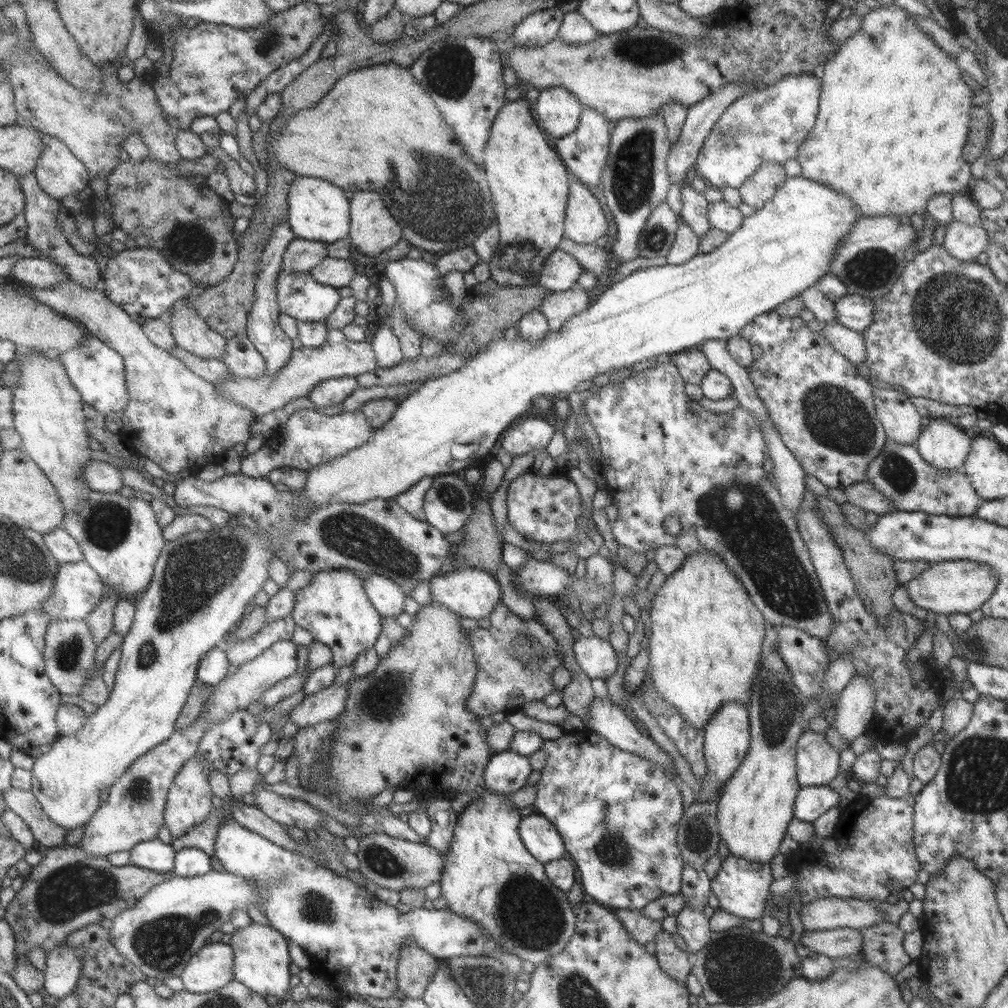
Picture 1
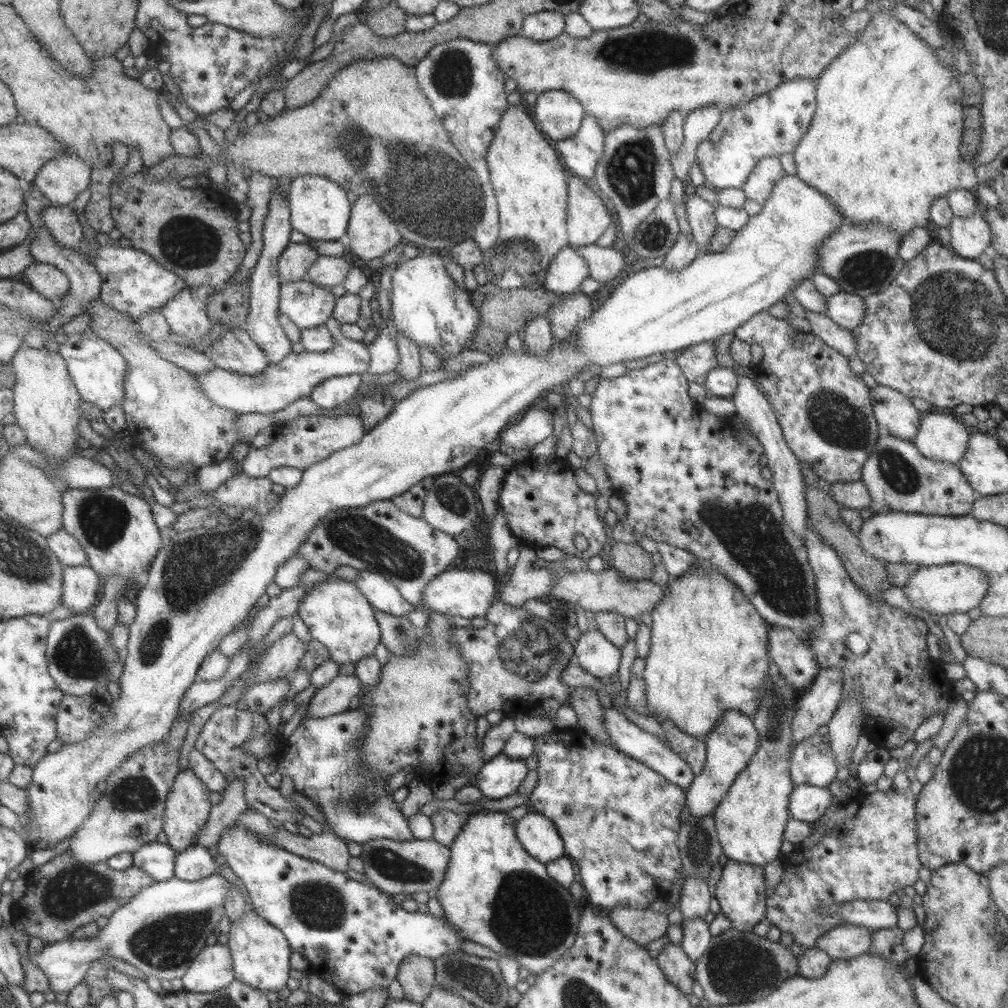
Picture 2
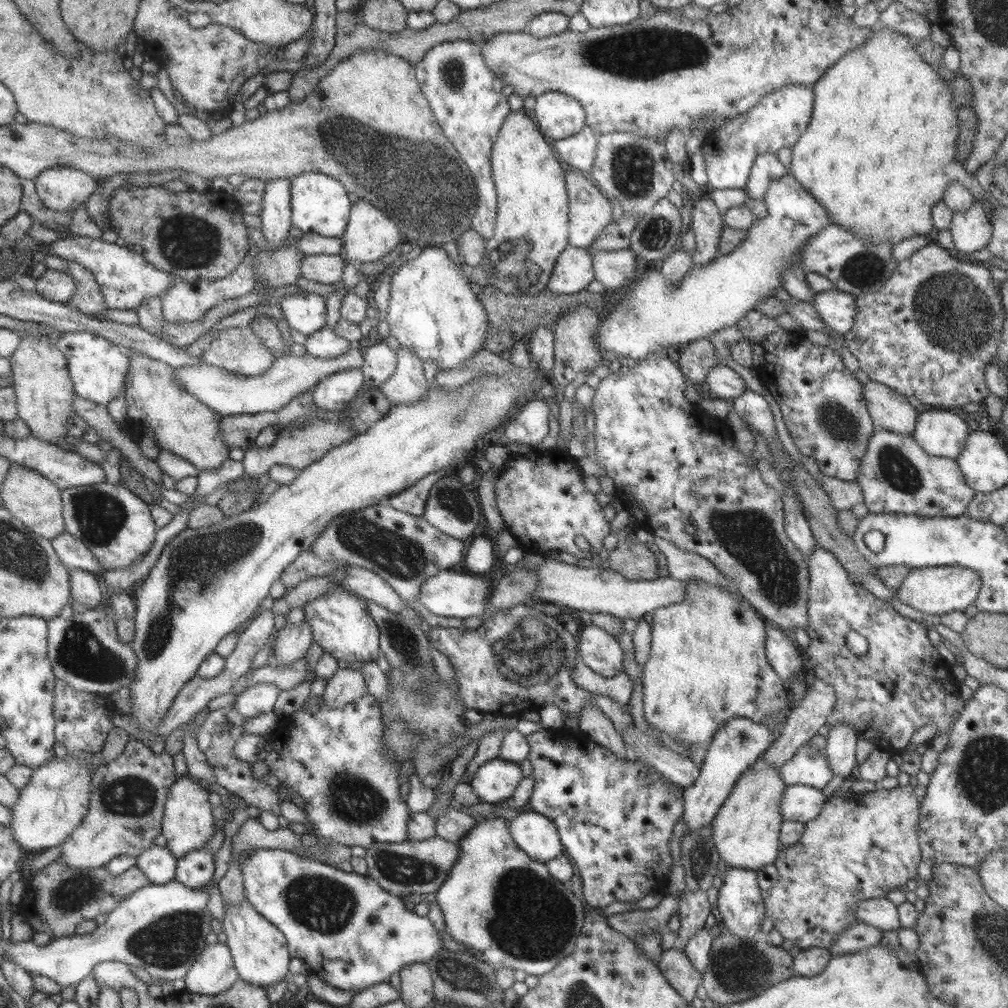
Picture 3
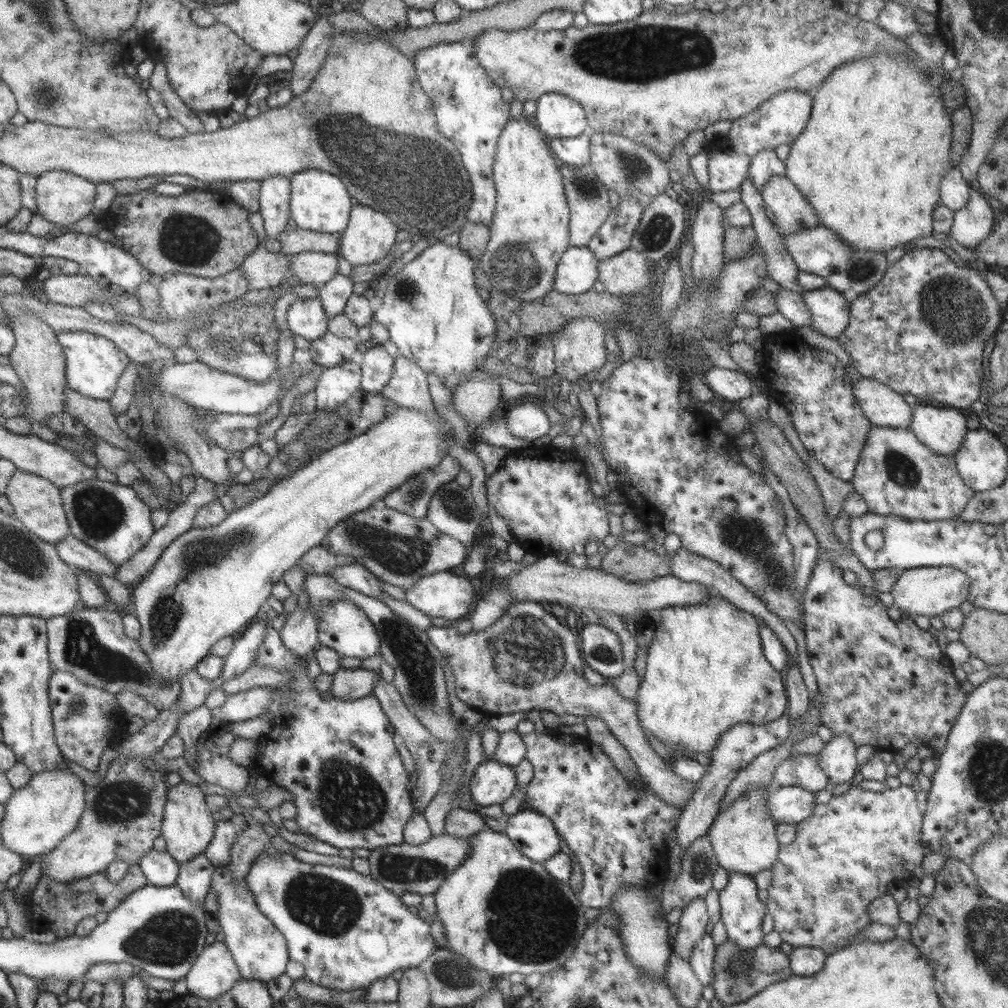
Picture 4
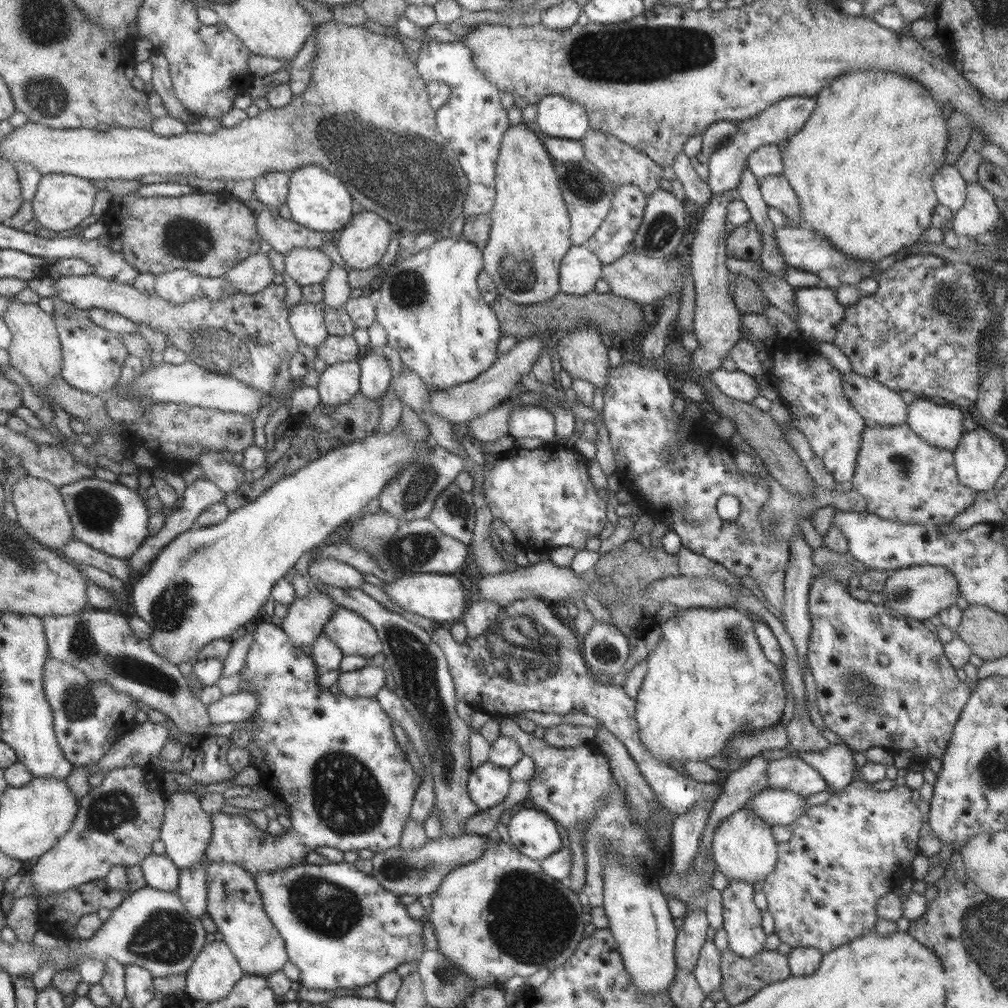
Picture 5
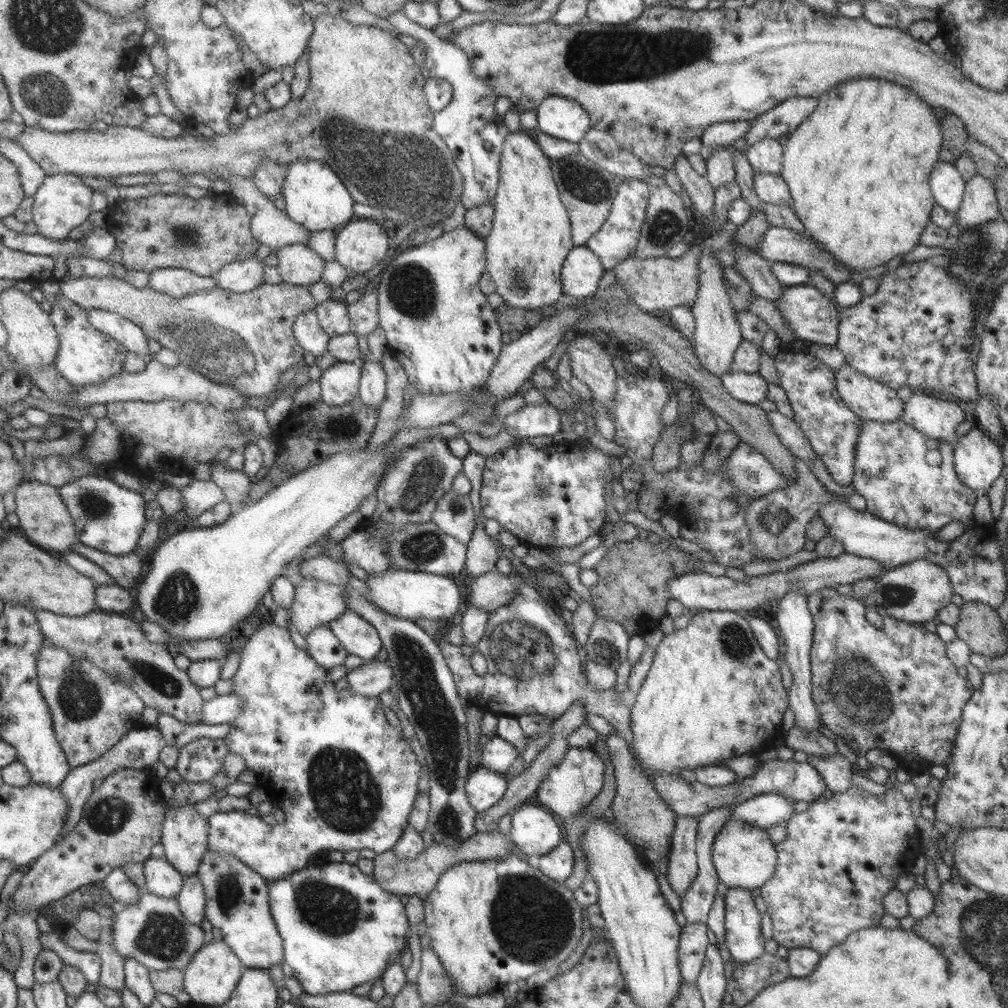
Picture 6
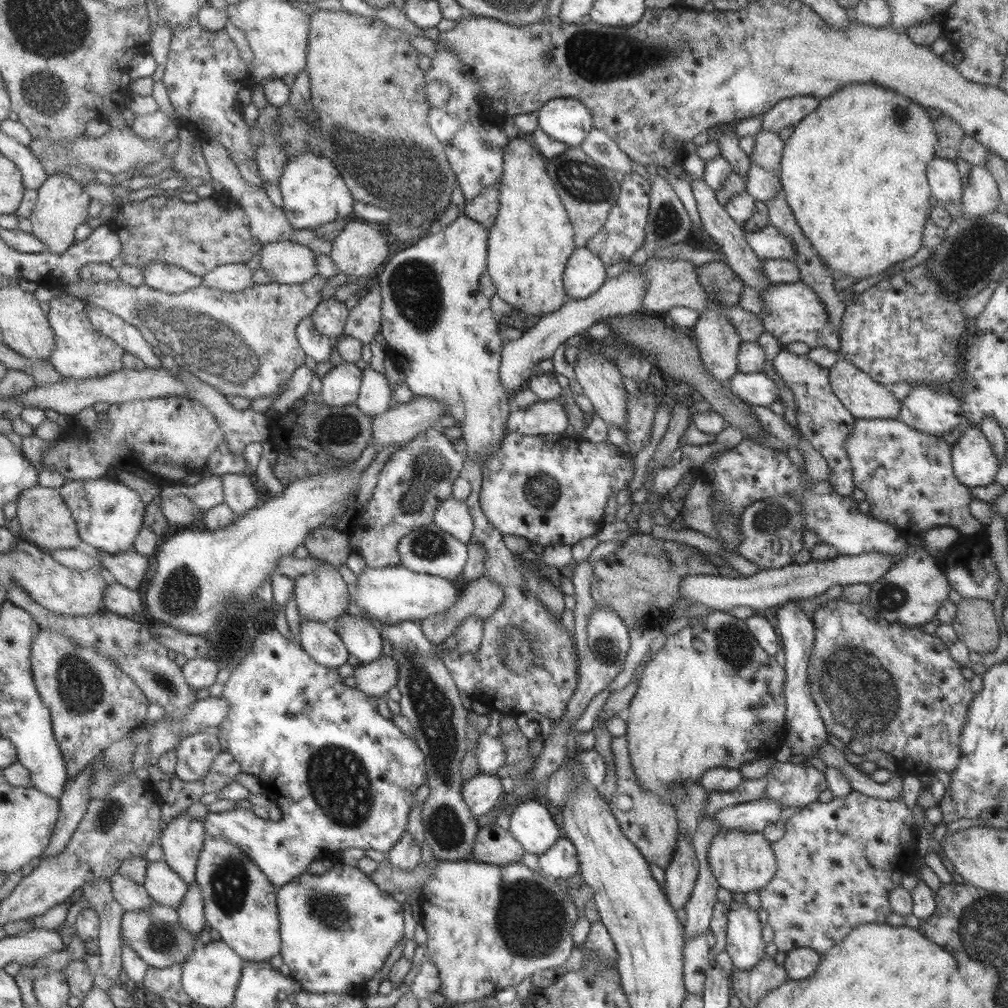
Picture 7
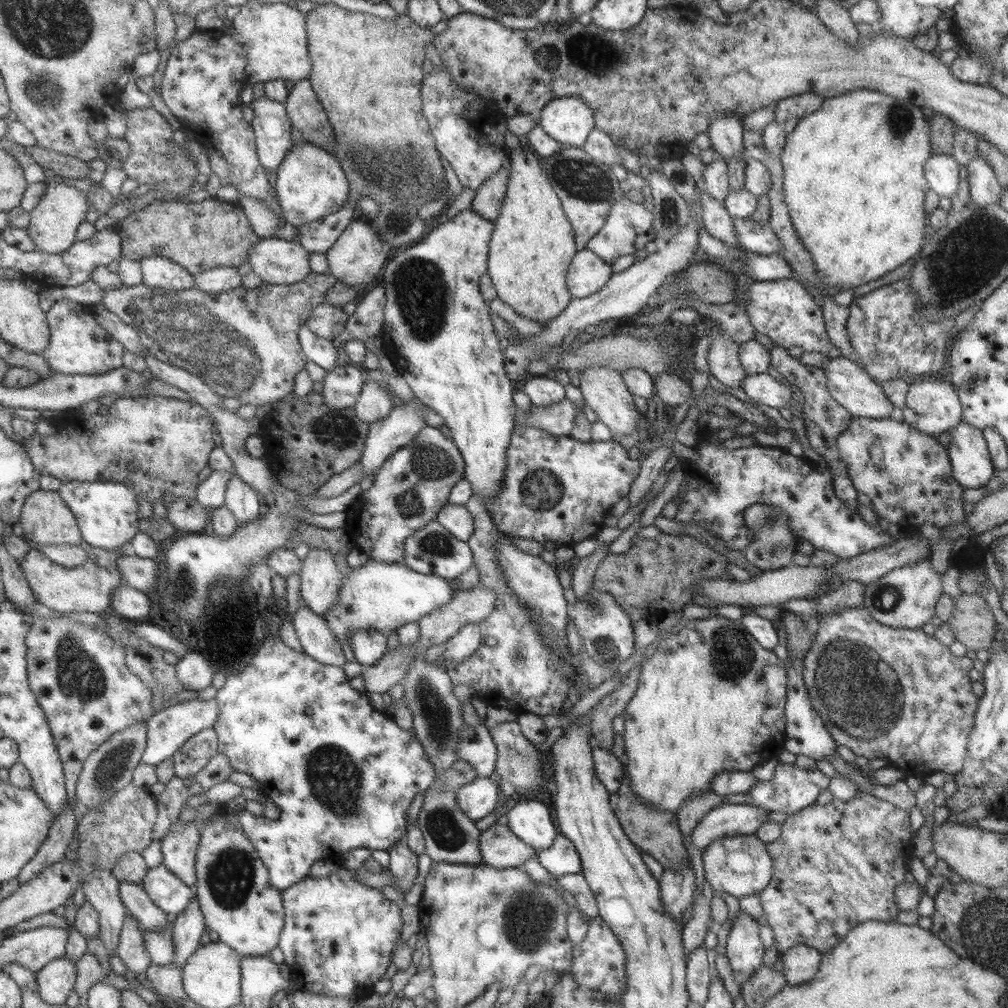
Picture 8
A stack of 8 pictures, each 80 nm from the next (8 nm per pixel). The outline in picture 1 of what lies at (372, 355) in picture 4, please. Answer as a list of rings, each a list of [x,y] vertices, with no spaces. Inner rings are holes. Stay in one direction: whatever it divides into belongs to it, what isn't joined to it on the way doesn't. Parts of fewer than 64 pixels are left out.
[[[381,325],[371,338],[371,350],[375,354],[375,364],[378,368],[393,368],[403,360],[399,339],[393,335],[389,325]]]

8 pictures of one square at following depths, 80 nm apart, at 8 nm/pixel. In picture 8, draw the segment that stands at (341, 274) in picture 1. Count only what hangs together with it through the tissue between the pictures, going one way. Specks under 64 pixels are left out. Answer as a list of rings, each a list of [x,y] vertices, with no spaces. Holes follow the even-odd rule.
[[[279,237],[259,239],[251,248],[247,260],[261,283],[287,285],[304,280],[310,274],[309,253],[297,241],[289,242]]]

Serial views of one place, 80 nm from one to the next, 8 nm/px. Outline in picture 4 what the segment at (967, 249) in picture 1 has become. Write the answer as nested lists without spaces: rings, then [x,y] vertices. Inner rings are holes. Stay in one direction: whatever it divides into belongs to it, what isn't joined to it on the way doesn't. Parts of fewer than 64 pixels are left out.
[[[971,188],[967,204],[963,208],[954,211],[952,225],[948,230],[948,234],[957,241],[957,244],[963,246],[963,248],[973,250],[973,248],[979,246],[979,243],[982,240],[987,240],[994,224],[995,213],[992,211],[992,207],[983,198],[983,196],[978,193],[976,188]]]

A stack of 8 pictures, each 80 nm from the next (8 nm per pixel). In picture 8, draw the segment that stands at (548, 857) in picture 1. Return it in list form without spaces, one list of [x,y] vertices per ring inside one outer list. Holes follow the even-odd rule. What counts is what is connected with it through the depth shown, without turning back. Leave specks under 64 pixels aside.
[[[510,802],[504,815],[507,829],[537,852],[551,846],[557,836],[557,826],[551,818],[551,812],[541,802]]]

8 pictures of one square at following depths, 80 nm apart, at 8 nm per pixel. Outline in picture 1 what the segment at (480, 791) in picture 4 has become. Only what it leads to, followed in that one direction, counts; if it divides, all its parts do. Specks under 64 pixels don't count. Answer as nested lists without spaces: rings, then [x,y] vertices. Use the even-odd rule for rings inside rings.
[[[509,749],[493,753],[483,771],[483,790],[511,795],[526,784],[531,772],[528,756]]]

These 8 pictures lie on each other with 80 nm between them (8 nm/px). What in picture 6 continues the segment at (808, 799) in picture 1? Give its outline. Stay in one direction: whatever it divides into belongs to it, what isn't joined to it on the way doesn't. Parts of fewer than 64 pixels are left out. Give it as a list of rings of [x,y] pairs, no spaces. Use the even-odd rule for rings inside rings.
[[[775,792],[757,794],[736,804],[728,819],[739,819],[743,824],[766,830],[779,823],[787,823],[794,814],[795,803],[791,798],[785,798]]]

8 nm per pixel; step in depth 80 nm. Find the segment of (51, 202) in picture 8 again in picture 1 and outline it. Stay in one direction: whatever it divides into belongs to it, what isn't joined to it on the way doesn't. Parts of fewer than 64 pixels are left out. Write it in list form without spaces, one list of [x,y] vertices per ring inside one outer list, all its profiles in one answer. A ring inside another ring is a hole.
[[[47,133],[38,135],[42,149],[32,170],[37,184],[58,201],[87,187],[90,178],[83,163],[59,139]]]

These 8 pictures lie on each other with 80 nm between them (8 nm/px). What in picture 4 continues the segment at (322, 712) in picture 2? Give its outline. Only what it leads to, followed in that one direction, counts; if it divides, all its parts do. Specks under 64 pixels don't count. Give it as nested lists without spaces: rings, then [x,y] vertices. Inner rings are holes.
[[[339,667],[335,674],[332,674],[331,696],[343,701],[352,701],[367,696],[371,694],[377,677],[379,674],[373,670],[361,667],[355,669]]]

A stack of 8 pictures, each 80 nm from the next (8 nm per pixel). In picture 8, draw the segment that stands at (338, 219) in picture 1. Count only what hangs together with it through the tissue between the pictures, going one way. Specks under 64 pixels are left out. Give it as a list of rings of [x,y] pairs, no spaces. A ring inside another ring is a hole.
[[[305,140],[293,144],[278,164],[275,188],[284,222],[293,226],[333,214],[345,204],[350,193],[346,173],[333,154]]]

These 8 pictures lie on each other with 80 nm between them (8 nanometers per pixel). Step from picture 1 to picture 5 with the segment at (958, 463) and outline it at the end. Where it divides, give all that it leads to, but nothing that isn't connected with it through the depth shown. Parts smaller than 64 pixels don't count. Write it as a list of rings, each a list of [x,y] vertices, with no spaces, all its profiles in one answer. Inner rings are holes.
[[[916,397],[907,408],[905,424],[917,437],[935,448],[956,449],[964,434],[962,422],[965,418],[958,407]]]

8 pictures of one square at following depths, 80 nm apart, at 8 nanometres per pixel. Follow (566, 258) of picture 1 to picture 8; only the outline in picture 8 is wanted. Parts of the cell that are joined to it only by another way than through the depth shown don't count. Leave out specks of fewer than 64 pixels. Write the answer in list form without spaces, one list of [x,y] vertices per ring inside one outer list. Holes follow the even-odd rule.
[[[589,249],[576,251],[565,275],[567,291],[572,298],[585,298],[598,292],[613,273],[611,267]]]

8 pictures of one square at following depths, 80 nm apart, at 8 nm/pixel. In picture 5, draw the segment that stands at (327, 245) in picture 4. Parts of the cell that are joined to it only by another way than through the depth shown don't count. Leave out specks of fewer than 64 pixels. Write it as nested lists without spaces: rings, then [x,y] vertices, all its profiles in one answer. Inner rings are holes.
[[[254,196],[247,206],[256,220],[256,231],[259,238],[266,240],[272,249],[285,255],[292,248],[319,249],[336,234],[309,230],[290,219],[283,219],[277,212],[270,212]]]

